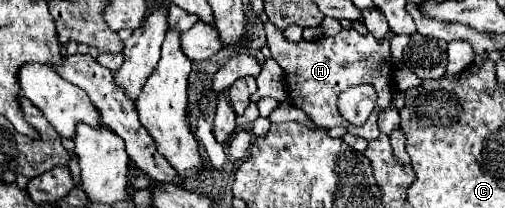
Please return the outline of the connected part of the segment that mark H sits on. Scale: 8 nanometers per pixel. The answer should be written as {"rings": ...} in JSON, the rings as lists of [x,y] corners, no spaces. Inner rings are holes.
{"rings":[[[271,22],[265,24],[265,30],[267,30],[267,44],[271,50],[271,56],[285,72],[285,82],[287,82],[287,90],[293,106],[301,108],[317,126],[323,126],[323,128],[345,126],[347,132],[365,136],[367,140],[373,140],[381,134],[377,128],[377,116],[381,110],[393,104],[393,92],[395,92],[395,82],[393,82],[395,62],[393,62],[391,44],[389,44],[393,38],[393,32],[387,32],[383,40],[377,40],[373,34],[359,34],[355,28],[351,28],[351,30],[341,30],[337,36],[299,40],[291,44],[283,38],[283,32],[277,30]],[[357,84],[373,84],[379,96],[377,108],[373,110],[373,114],[367,118],[363,126],[353,126],[351,122],[347,122],[337,108],[339,94]]]}

